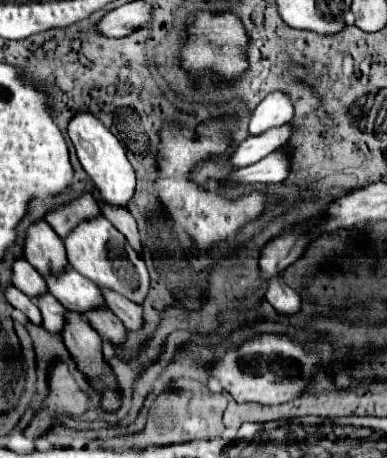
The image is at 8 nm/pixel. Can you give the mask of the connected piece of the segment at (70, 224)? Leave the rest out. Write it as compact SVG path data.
M83 192L79 198L59 204L51 212L47 212L45 220L61 238L65 238L79 222L95 218L97 214L101 214L97 200L89 192Z

